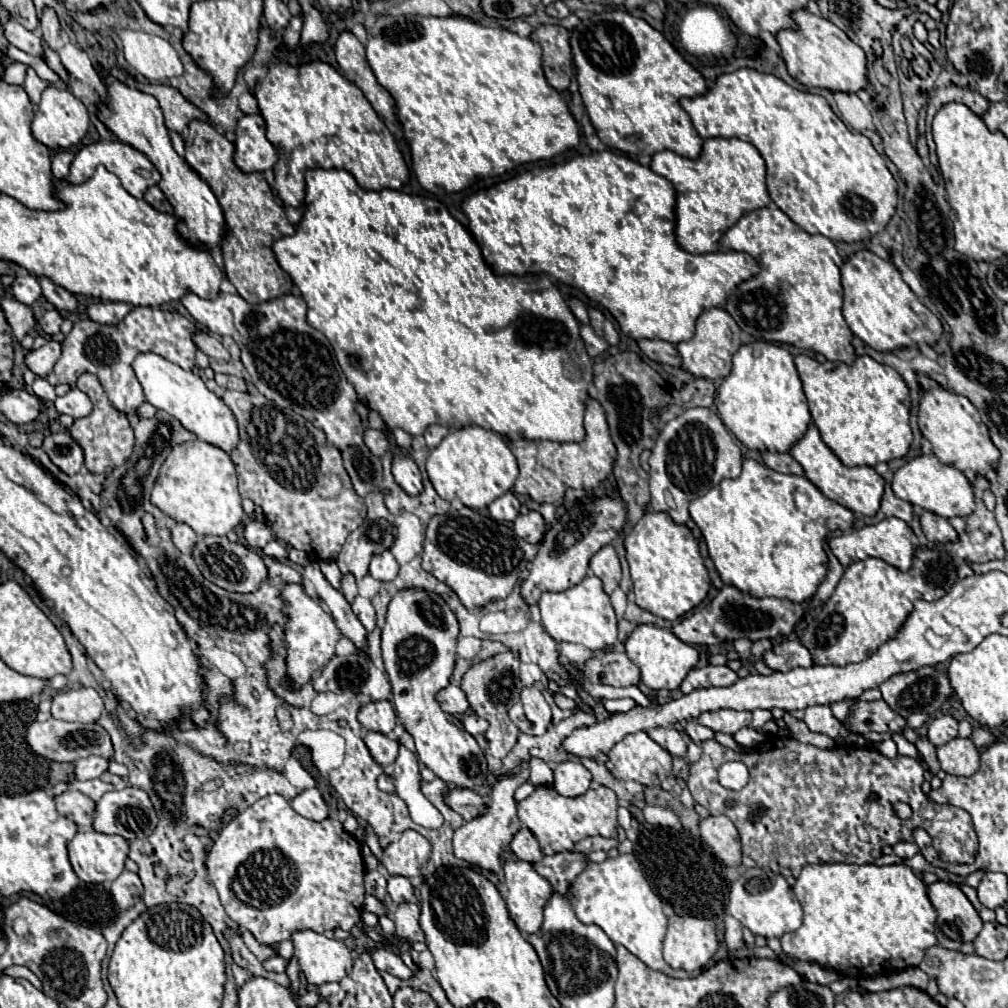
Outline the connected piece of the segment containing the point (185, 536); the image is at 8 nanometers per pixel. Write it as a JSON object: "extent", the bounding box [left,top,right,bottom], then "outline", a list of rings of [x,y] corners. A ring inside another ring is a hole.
{"extent":[172,523,198,553],"outline":[[[176,523],[172,529],[172,541],[182,553],[190,553],[194,547],[194,541],[198,541],[198,535],[186,523]]]}

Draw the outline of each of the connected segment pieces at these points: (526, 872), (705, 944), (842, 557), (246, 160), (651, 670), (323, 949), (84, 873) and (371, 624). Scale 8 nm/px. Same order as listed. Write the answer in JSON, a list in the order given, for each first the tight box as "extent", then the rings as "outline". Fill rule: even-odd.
[{"extent":[506,861,554,933],"outline":[[[506,861],[506,907],[510,919],[522,933],[538,933],[542,927],[542,911],[550,901],[554,887],[550,881],[534,871],[526,861]]]},{"extent":[664,915,718,971],"outline":[[[672,915],[664,937],[664,961],[670,967],[696,971],[704,967],[718,949],[716,923],[706,917]]]},{"extent":[828,517,916,571],"outline":[[[888,517],[888,519],[882,519],[880,523],[876,525],[866,525],[862,529],[856,529],[856,531],[850,531],[850,533],[842,533],[842,535],[834,535],[828,539],[828,545],[832,549],[832,553],[836,555],[836,559],[846,567],[854,561],[860,561],[860,559],[866,559],[866,557],[878,557],[902,571],[906,571],[912,563],[912,553],[916,549],[914,545],[914,539],[912,539],[912,531],[910,527],[902,521],[902,519],[896,519],[896,517]]]},{"extent":[234,113,278,173],"outline":[[[258,113],[244,115],[238,121],[234,149],[234,163],[244,173],[272,169],[278,159],[274,145],[266,139],[266,123]]]},{"extent":[626,625,698,691],"outline":[[[638,625],[626,641],[626,655],[640,667],[642,683],[656,691],[678,689],[678,685],[686,679],[688,671],[694,669],[698,663],[698,651],[692,645],[680,641],[672,631],[660,629],[656,625]]]},{"extent":[292,929,352,985],"outline":[[[302,929],[292,935],[292,943],[294,957],[310,985],[340,981],[352,969],[352,953],[344,941]]]},{"extent":[68,829,128,883],"outline":[[[94,829],[78,831],[68,843],[68,855],[84,883],[114,881],[124,871],[128,841],[120,835],[106,835]]]},{"extent":[352,597,376,631],"outline":[[[356,597],[352,603],[352,611],[354,615],[360,619],[360,623],[366,627],[366,631],[374,631],[376,629],[376,611],[372,607],[372,603],[364,597]]]}]

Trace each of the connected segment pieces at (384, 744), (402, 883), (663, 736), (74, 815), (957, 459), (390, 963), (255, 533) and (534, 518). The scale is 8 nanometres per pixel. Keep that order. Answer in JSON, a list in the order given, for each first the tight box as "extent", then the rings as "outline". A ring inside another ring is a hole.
[{"extent":[364,733,398,769],"outline":[[[368,733],[364,737],[364,743],[366,743],[370,755],[374,757],[374,761],[378,765],[382,765],[384,769],[390,767],[398,757],[398,741],[392,741],[382,733]]]},{"extent":[388,877,414,903],"outline":[[[388,877],[388,895],[394,903],[406,903],[414,897],[414,887],[406,877]]]},{"extent":[648,725,686,757],"outline":[[[668,725],[668,727],[654,727],[648,731],[648,735],[662,747],[666,747],[674,757],[682,757],[686,753],[686,741],[684,741],[684,735],[674,727],[674,725]]]},{"extent":[54,789,96,827],"outline":[[[68,789],[62,795],[54,797],[54,801],[56,801],[58,813],[72,819],[78,827],[92,827],[96,803],[90,797],[86,797],[78,789]]]},{"extent":[918,387,1000,473],"outline":[[[936,387],[932,391],[922,393],[918,407],[918,427],[922,435],[932,443],[934,455],[942,463],[952,465],[960,471],[972,469],[978,473],[986,473],[996,465],[1000,457],[998,449],[990,441],[988,427],[982,423],[978,409],[964,395],[952,393],[944,387]]]},{"extent":[370,947,410,979],"outline":[[[374,947],[370,949],[370,957],[376,965],[378,971],[388,971],[400,979],[408,979],[410,977],[410,969],[404,965],[404,961],[400,959],[400,955],[394,955],[392,951],[384,949],[384,947]]]},{"extent":[244,521,276,549],"outline":[[[250,521],[246,527],[244,527],[244,539],[250,547],[256,547],[256,549],[262,549],[268,541],[276,539],[272,529],[266,525],[266,523],[258,523],[258,521]]]},{"extent":[514,511,544,543],"outline":[[[536,511],[518,515],[514,519],[514,531],[516,531],[516,535],[520,535],[522,539],[526,539],[530,543],[538,543],[544,535],[544,519]]]}]

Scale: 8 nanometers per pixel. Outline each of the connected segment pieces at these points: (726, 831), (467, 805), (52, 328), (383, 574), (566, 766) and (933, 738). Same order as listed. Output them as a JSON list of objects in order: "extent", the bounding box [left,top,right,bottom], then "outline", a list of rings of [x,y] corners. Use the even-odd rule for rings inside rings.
[{"extent":[700,815,740,865],"outline":[[[710,815],[706,819],[700,819],[700,837],[712,849],[712,853],[720,857],[726,865],[740,865],[740,837],[728,817]]]},{"extent":[444,789,484,821],"outline":[[[448,789],[444,793],[444,801],[450,809],[460,813],[466,821],[474,819],[482,811],[482,805],[484,805],[484,799],[476,791],[470,791],[470,789],[460,789],[460,791]]]},{"extent":[38,309,64,335],"outline":[[[50,309],[50,311],[46,311],[46,313],[42,315],[42,319],[40,319],[38,323],[40,323],[40,327],[42,327],[42,331],[44,331],[46,335],[54,335],[54,333],[60,331],[62,321],[64,321],[62,313],[60,313],[58,309]]]},{"extent":[370,549,398,581],"outline":[[[388,549],[372,559],[370,575],[378,581],[392,581],[398,575],[398,563]]]},{"extent":[554,761,590,797],"outline":[[[562,761],[554,769],[554,789],[564,797],[580,797],[590,787],[590,773],[582,763]]]},{"extent":[926,715,958,745],"outline":[[[936,715],[930,719],[926,735],[932,745],[944,745],[946,741],[958,737],[958,721],[952,715]]]}]

